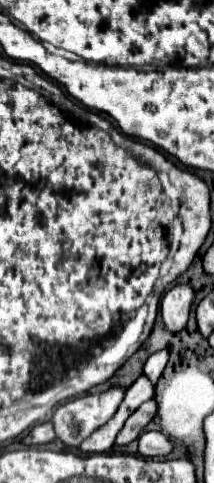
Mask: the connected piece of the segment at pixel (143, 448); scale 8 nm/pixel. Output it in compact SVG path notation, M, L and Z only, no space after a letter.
M144 432L138 440L138 453L145 458L166 457L172 446L162 432Z

